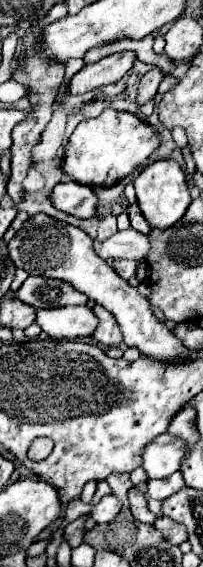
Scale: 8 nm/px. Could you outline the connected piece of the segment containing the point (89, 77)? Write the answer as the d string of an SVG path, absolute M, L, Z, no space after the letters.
M124 51L124 53L112 53L108 57L102 57L92 65L84 65L66 85L64 93L78 95L78 93L88 93L96 87L116 83L124 77L124 73L128 73L134 59L136 55L132 51Z

